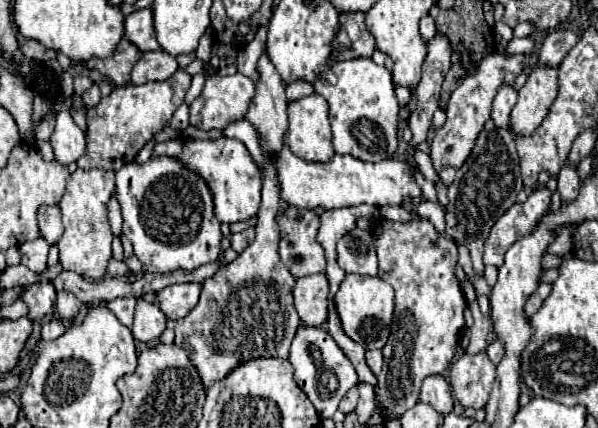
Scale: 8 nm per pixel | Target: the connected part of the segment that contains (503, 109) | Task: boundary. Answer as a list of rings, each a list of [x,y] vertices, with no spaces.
[[[503,86],[497,96],[495,96],[495,102],[493,102],[493,112],[491,112],[491,118],[493,122],[499,126],[499,128],[505,128],[505,130],[511,130],[511,110],[517,102],[517,92],[511,88],[511,86]]]

